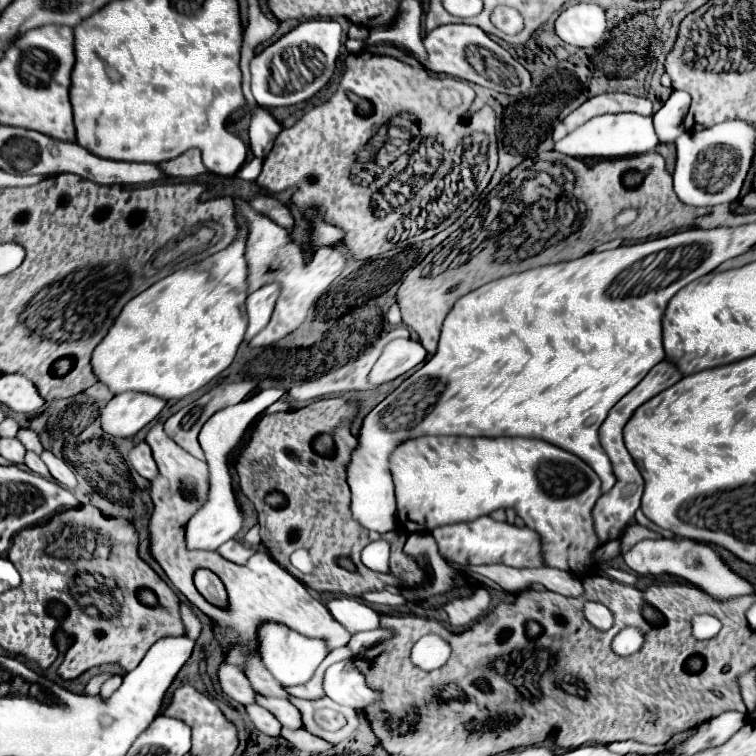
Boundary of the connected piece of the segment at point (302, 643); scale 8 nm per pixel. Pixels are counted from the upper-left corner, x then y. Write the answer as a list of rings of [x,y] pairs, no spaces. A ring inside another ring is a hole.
[[[264,624],[258,628],[258,638],[260,638],[260,654],[262,660],[266,662],[266,668],[272,672],[272,676],[282,682],[282,686],[300,686],[306,684],[316,668],[322,664],[322,660],[330,654],[326,640],[310,640],[304,638],[302,634],[288,630],[286,626],[280,624]]]

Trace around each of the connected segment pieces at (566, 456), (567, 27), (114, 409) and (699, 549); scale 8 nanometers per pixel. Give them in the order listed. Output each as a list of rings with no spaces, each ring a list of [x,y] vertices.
[[[422,436],[406,440],[390,456],[390,472],[396,484],[398,502],[398,524],[412,532],[412,522],[420,524],[426,532],[454,524],[470,522],[486,516],[498,508],[514,508],[526,526],[542,534],[546,564],[558,570],[586,576],[592,570],[590,554],[598,548],[594,534],[592,508],[600,498],[598,474],[578,456],[552,446],[544,440],[532,438],[464,438],[464,436]]]
[[[576,2],[562,10],[556,20],[556,34],[572,46],[580,48],[596,48],[604,44],[608,30],[606,30],[606,12],[598,4]]]
[[[122,392],[102,410],[104,432],[120,438],[134,436],[150,424],[166,406],[166,400],[142,392]]]
[[[644,540],[638,542],[634,548],[630,548],[626,554],[622,554],[626,566],[638,574],[674,574],[680,576],[684,580],[688,580],[690,584],[694,584],[696,588],[712,594],[718,600],[726,600],[726,598],[734,598],[734,596],[742,596],[742,594],[752,594],[750,590],[750,582],[746,582],[744,578],[740,578],[738,574],[734,574],[720,558],[718,554],[704,544],[692,542],[692,540]]]

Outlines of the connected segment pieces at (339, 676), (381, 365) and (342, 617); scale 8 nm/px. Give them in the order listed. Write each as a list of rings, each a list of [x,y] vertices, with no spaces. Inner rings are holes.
[[[350,656],[326,668],[324,692],[334,702],[354,708],[356,712],[364,712],[372,704],[380,702],[382,694],[366,684],[364,674],[354,666],[354,660],[356,656]]]
[[[402,338],[392,340],[384,348],[384,352],[376,360],[376,364],[372,366],[372,370],[368,374],[368,382],[374,386],[386,384],[386,382],[402,376],[404,372],[412,370],[420,362],[424,362],[424,358],[426,358],[426,350],[422,348],[420,342],[402,340]]]
[[[334,598],[328,602],[328,610],[350,634],[380,626],[380,614],[356,598]]]

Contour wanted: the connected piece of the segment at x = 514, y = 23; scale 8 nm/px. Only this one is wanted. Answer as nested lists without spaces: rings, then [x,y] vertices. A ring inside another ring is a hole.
[[[498,6],[492,12],[492,24],[504,34],[520,34],[524,30],[522,16],[510,6]]]

